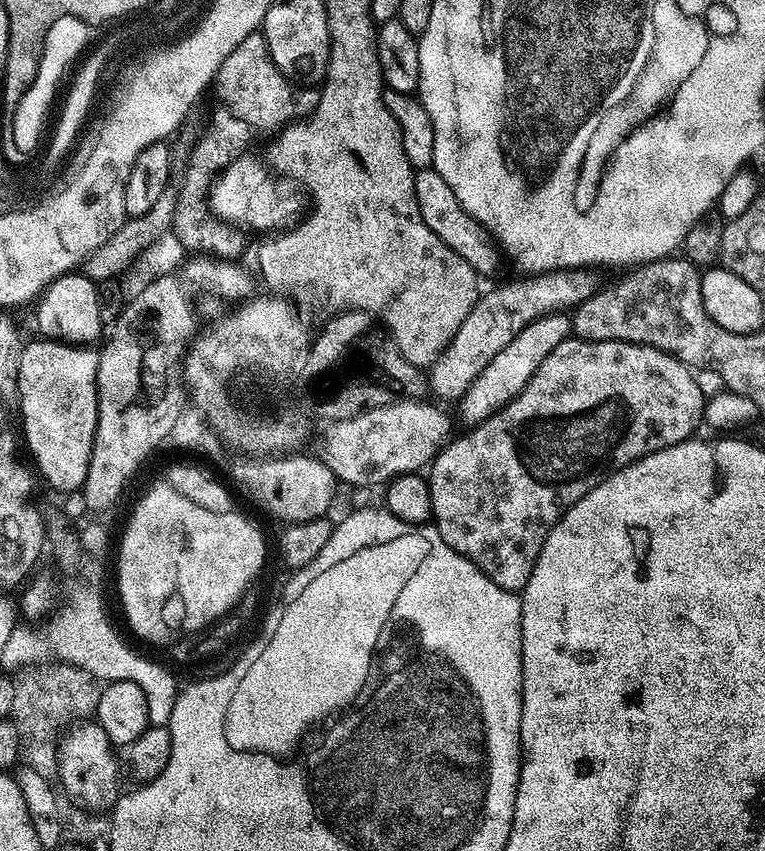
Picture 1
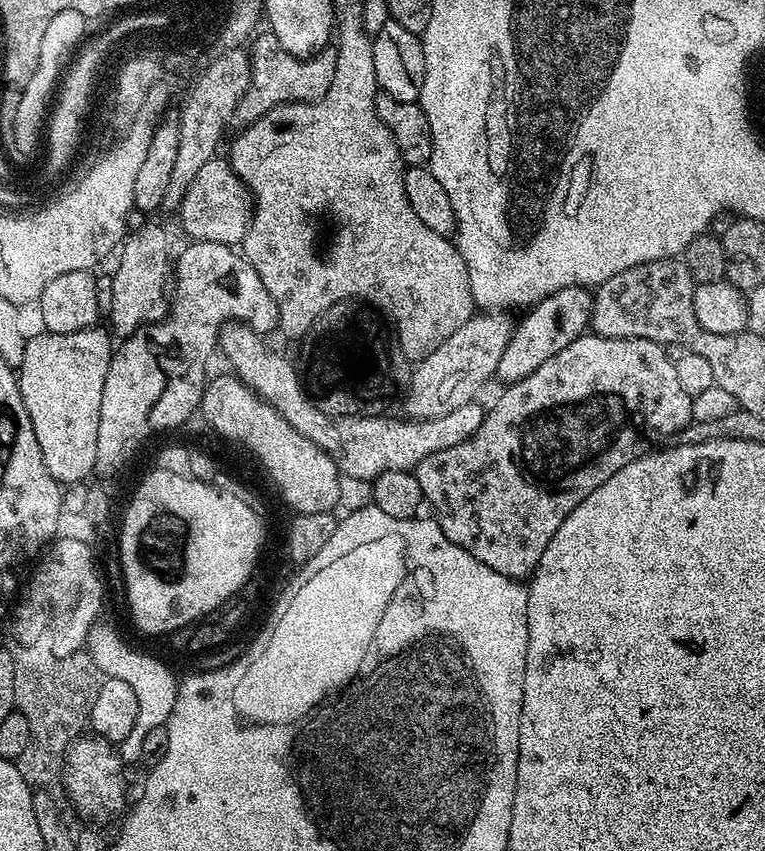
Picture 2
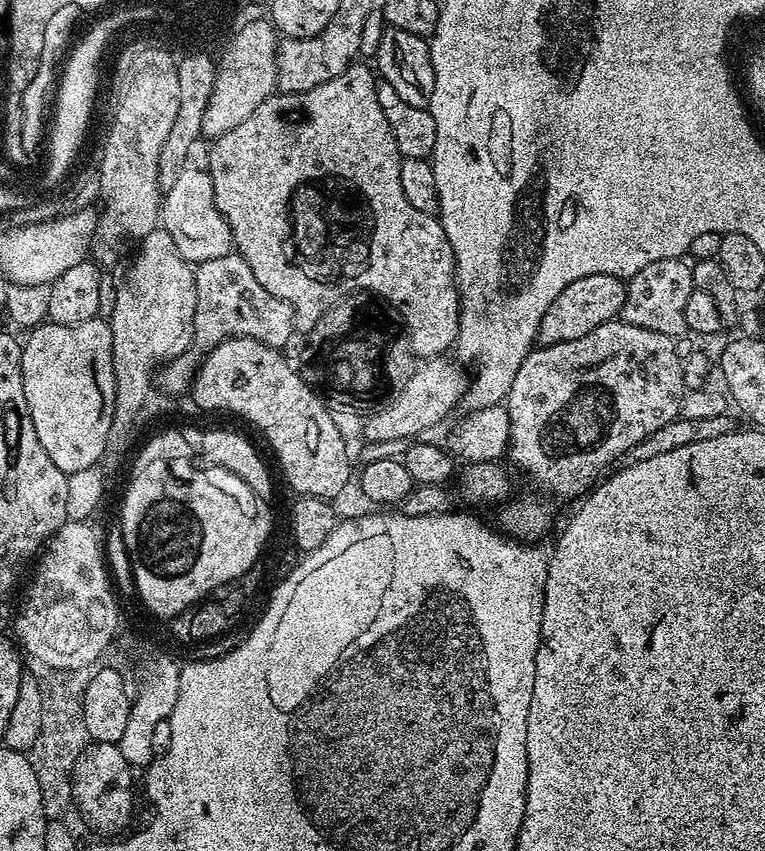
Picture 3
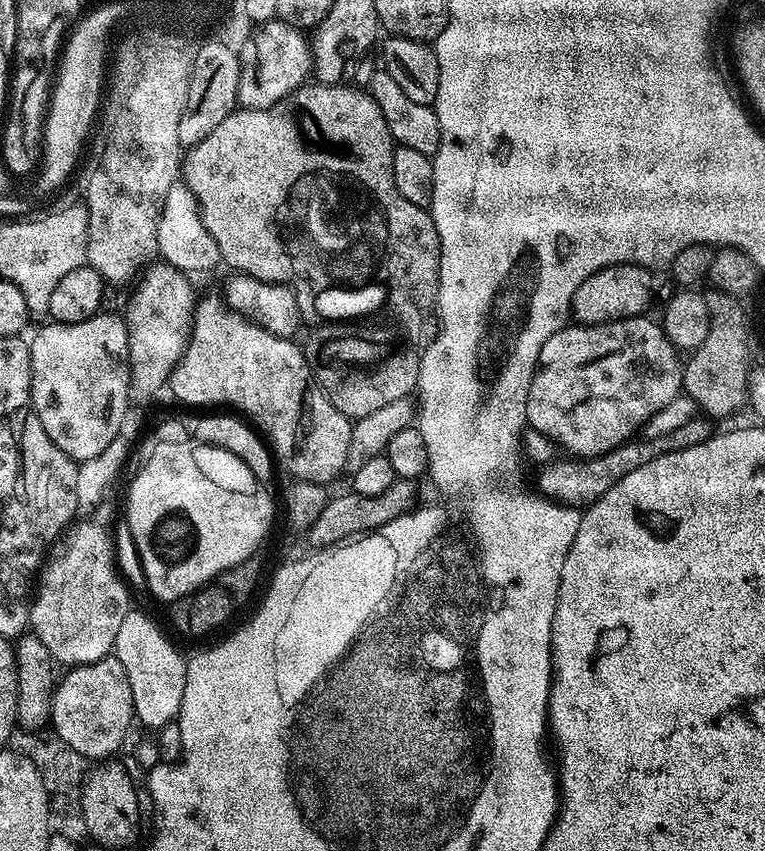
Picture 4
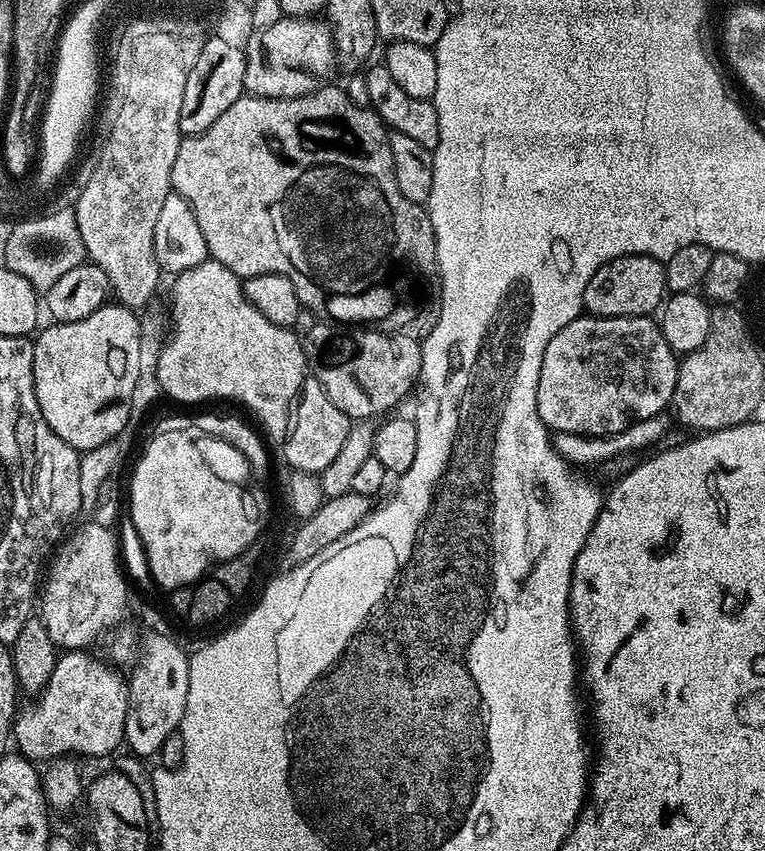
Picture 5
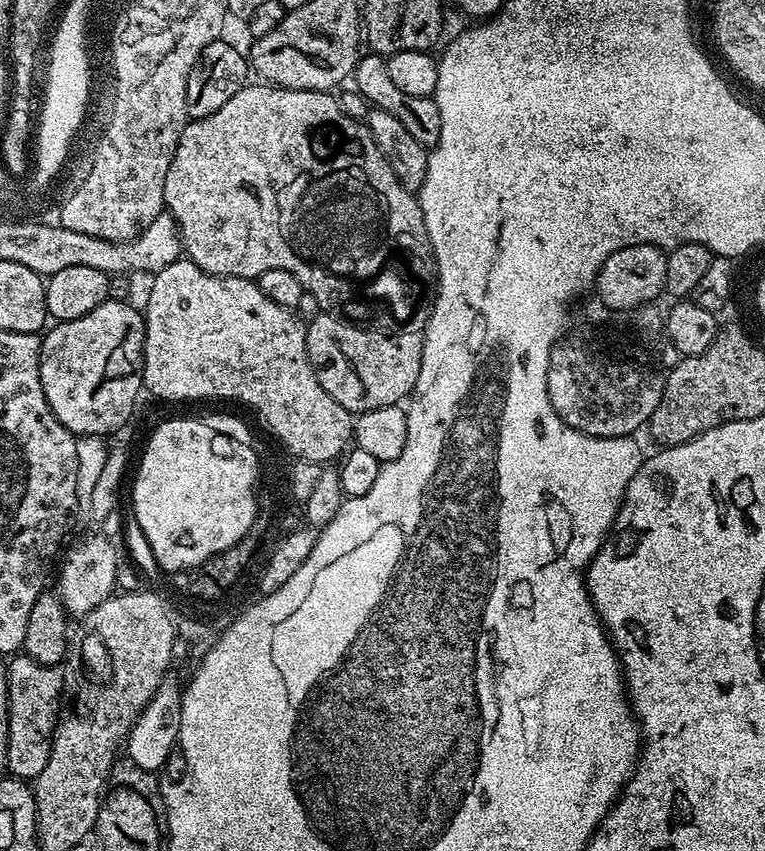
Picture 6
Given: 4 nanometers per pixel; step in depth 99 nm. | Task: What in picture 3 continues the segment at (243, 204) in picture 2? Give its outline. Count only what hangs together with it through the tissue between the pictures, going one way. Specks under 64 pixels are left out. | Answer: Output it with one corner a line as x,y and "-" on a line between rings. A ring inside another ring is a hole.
189,166
178,174
178,182
163,193
160,220
162,227
174,238
182,258
192,266
210,262
210,258
233,255
232,231
214,202
214,186
203,167

